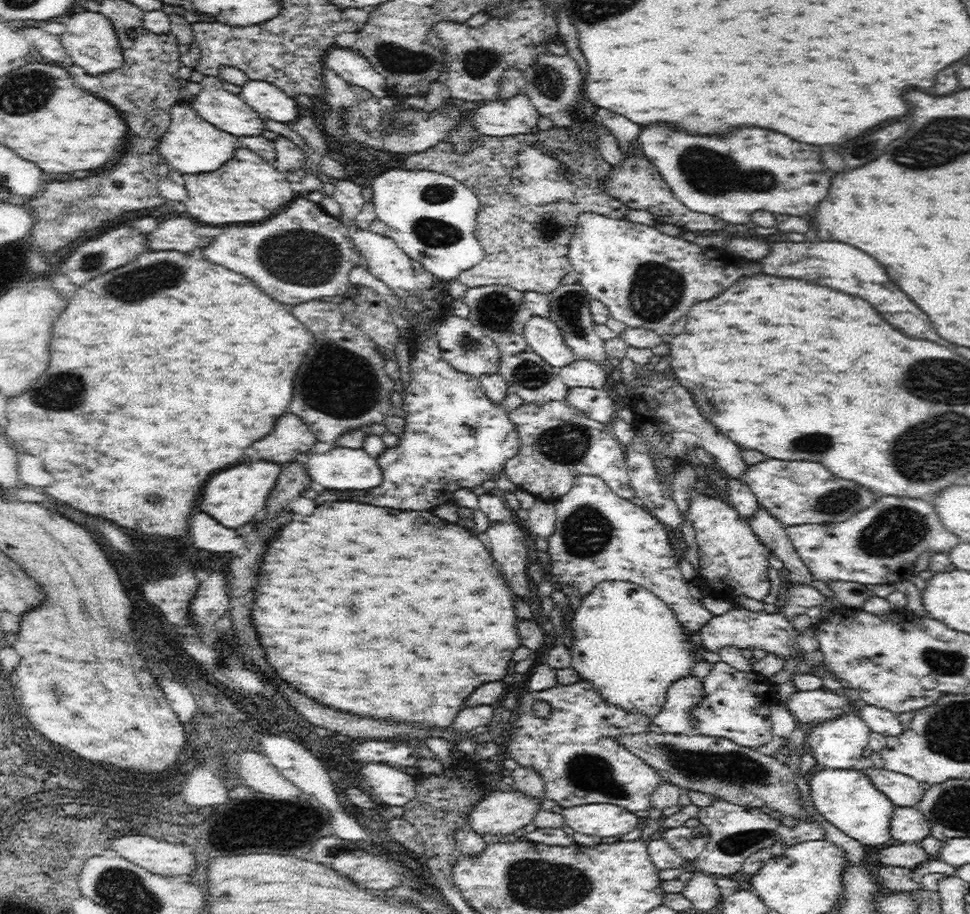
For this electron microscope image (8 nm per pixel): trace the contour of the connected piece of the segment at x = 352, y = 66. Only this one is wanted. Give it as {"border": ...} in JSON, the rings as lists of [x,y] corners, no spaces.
{"border":[[[332,47],[325,57],[325,66],[346,82],[370,91],[378,99],[391,95],[384,76],[376,71],[367,58],[356,53],[354,48]]]}

